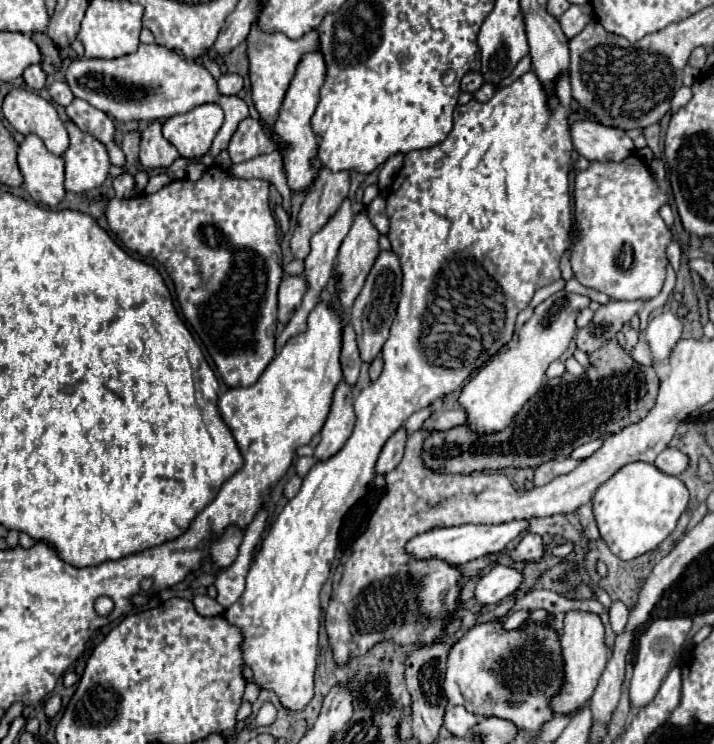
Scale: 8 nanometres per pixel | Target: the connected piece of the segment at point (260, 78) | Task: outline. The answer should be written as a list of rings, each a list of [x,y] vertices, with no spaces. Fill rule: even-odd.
[[[257,22],[251,24],[251,32],[247,36],[247,58],[249,58],[249,78],[251,78],[251,100],[265,124],[271,126],[271,140],[277,144],[281,156],[287,152],[287,144],[273,132],[273,126],[279,116],[281,102],[285,98],[285,92],[295,76],[295,70],[301,62],[301,58],[309,52],[319,50],[319,36],[317,30],[311,30],[303,34],[299,40],[291,40],[281,32],[261,32]]]

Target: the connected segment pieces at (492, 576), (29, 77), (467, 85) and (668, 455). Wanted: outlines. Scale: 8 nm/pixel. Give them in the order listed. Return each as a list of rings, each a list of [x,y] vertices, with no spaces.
[[[495,564],[489,574],[481,576],[475,586],[475,600],[479,604],[499,604],[511,596],[521,584],[521,572],[513,566]]]
[[[33,64],[31,68],[25,68],[25,72],[23,72],[23,80],[25,80],[25,84],[29,86],[29,88],[33,88],[33,90],[39,90],[39,88],[43,88],[45,86],[45,72],[41,70],[41,66],[39,64]]]
[[[467,72],[461,80],[461,92],[471,92],[473,94],[475,90],[481,88],[481,84],[483,84],[483,76],[479,72]]]
[[[665,448],[655,458],[655,466],[669,476],[679,476],[687,468],[687,464],[689,464],[689,458],[677,448]]]

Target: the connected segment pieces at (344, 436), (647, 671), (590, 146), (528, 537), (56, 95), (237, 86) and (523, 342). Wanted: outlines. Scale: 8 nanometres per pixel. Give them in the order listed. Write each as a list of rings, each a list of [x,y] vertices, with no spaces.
[[[341,382],[333,396],[331,412],[321,428],[321,442],[315,448],[313,456],[321,462],[331,458],[335,452],[343,448],[349,440],[355,426],[355,412],[353,412],[353,388],[347,382]]]
[[[659,618],[655,622],[651,622],[649,628],[641,634],[639,646],[637,646],[633,678],[631,678],[631,684],[629,684],[631,706],[643,708],[643,706],[647,706],[655,698],[663,678],[671,670],[671,662],[677,658],[677,654],[681,652],[683,644],[687,640],[687,634],[689,634],[691,626],[693,626],[691,618]]]
[[[577,120],[569,128],[573,148],[587,160],[625,160],[635,148],[633,140],[617,128],[597,124],[593,120]]]
[[[525,534],[511,552],[513,562],[539,562],[543,556],[543,540],[539,534]]]
[[[53,82],[53,84],[49,86],[49,94],[51,94],[53,102],[57,102],[57,104],[61,104],[61,106],[69,106],[71,100],[75,98],[73,92],[71,92],[71,88],[69,88],[65,82]]]
[[[223,74],[221,80],[217,80],[217,84],[219,84],[219,92],[227,96],[235,96],[243,92],[243,78],[237,74]]]
[[[565,290],[553,294],[545,302],[541,302],[533,316],[523,324],[519,330],[519,344],[517,348],[501,350],[497,356],[493,356],[461,390],[459,404],[467,414],[465,424],[471,428],[471,432],[485,436],[505,430],[515,416],[521,412],[523,404],[535,396],[543,384],[545,384],[545,372],[553,360],[559,360],[559,356],[569,348],[569,342],[573,334],[577,332],[575,318],[577,314],[587,308],[591,300],[587,296],[569,294]]]

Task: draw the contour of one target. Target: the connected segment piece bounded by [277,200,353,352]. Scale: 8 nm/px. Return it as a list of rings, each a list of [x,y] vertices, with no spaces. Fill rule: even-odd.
[[[343,200],[343,204],[339,206],[339,210],[327,220],[327,224],[325,224],[317,234],[313,234],[313,238],[311,238],[311,252],[309,252],[309,256],[305,258],[305,276],[307,276],[309,290],[307,290],[307,294],[305,294],[305,298],[303,298],[303,302],[301,302],[301,308],[295,312],[295,316],[289,320],[289,324],[285,326],[285,330],[281,332],[281,336],[277,338],[277,352],[283,348],[283,344],[285,344],[291,336],[295,336],[295,334],[299,334],[299,332],[305,330],[307,316],[309,316],[309,312],[313,310],[313,306],[317,304],[321,288],[325,288],[325,286],[329,284],[329,278],[331,278],[331,272],[333,272],[333,266],[335,266],[335,258],[337,258],[339,246],[341,246],[343,238],[347,236],[351,224],[353,224],[351,202],[349,202],[349,200]]]

